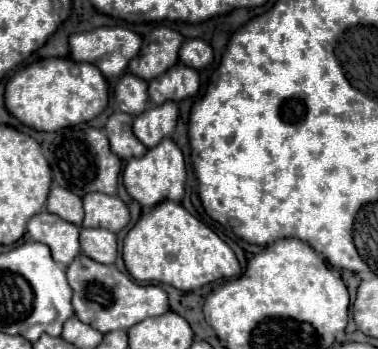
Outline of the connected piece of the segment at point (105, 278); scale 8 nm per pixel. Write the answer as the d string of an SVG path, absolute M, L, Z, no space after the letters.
M77 255L73 259L73 263L67 267L67 281L73 289L75 315L101 333L109 333L115 329L127 331L147 317L157 317L169 311L167 293L159 285L139 285L123 275L115 265L97 263L87 255Z

